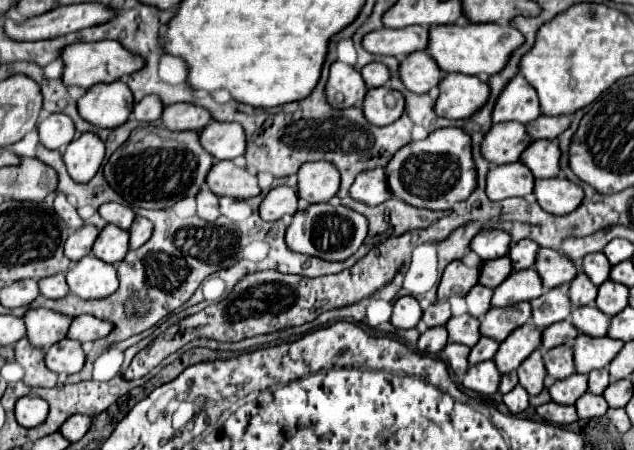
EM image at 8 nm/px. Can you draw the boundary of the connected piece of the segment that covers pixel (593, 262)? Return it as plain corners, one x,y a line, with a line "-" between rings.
603,252
587,254
583,258
583,272
591,278
593,284
603,284
609,278
611,264
609,264
609,260
607,260
607,256

